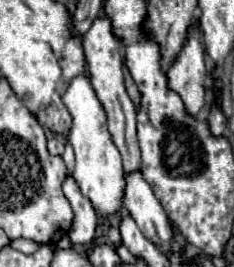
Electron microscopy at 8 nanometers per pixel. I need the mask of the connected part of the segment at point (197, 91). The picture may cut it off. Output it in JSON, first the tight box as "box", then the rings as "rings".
{"box":[168,22,206,116],"rings":[[[194,22],[188,28],[186,42],[168,68],[168,84],[178,92],[186,104],[186,110],[196,116],[206,102],[206,64],[204,64],[204,42],[200,26]]]}

